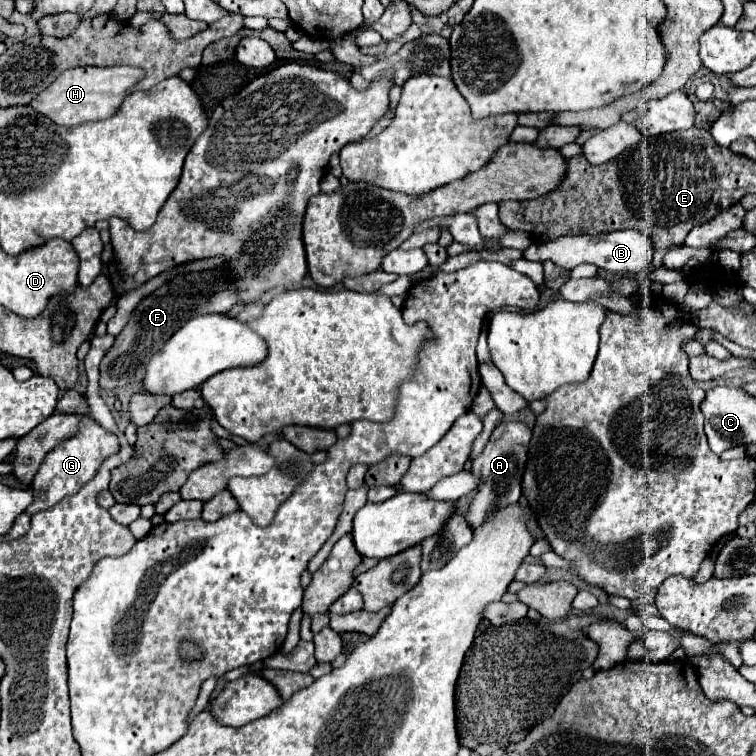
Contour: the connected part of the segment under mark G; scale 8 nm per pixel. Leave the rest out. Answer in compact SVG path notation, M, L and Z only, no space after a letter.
M89 414L81 416L77 428L79 428L79 432L75 436L65 438L59 446L55 446L51 452L47 452L45 462L41 462L41 466L33 478L33 484L31 484L35 500L27 508L29 514L35 514L39 510L47 510L47 508L55 506L61 498L75 494L79 490L79 486L83 486L87 480L91 480L97 474L101 462L107 456L119 452L117 436L107 432L93 416L89 416Z

